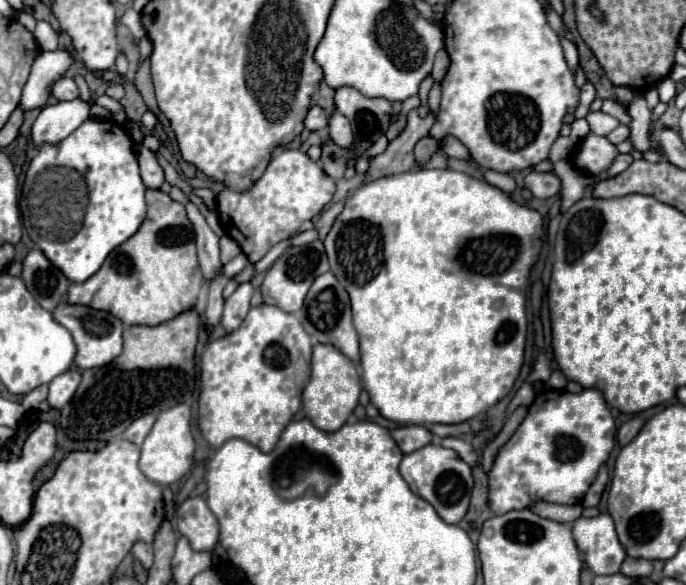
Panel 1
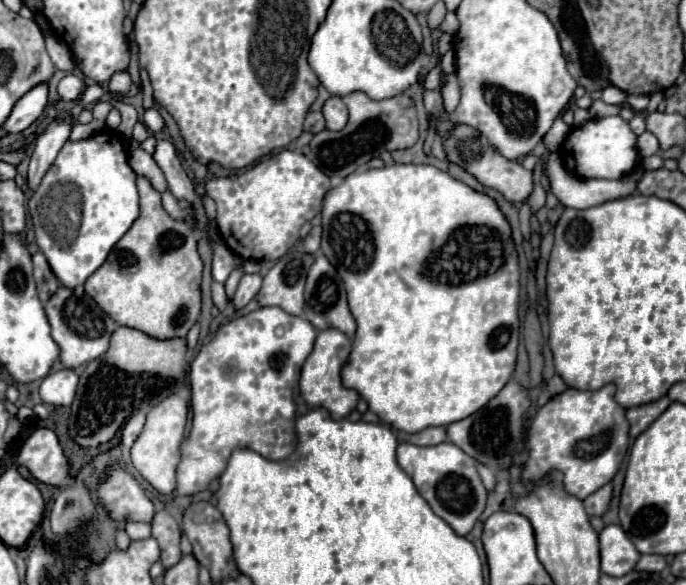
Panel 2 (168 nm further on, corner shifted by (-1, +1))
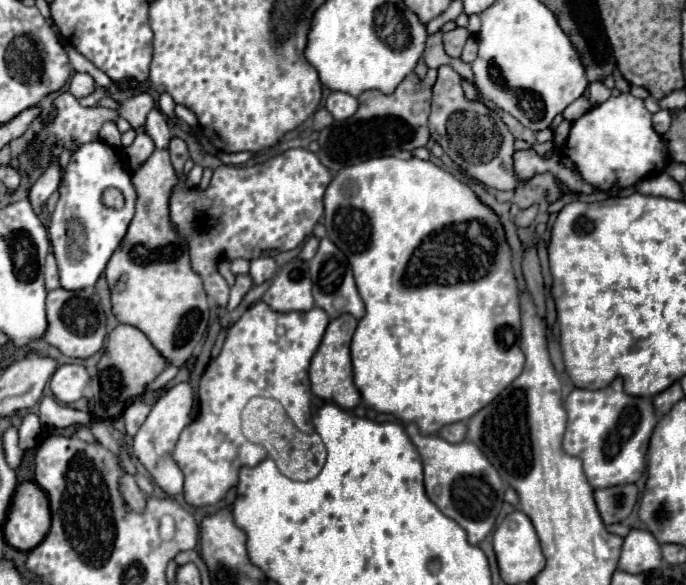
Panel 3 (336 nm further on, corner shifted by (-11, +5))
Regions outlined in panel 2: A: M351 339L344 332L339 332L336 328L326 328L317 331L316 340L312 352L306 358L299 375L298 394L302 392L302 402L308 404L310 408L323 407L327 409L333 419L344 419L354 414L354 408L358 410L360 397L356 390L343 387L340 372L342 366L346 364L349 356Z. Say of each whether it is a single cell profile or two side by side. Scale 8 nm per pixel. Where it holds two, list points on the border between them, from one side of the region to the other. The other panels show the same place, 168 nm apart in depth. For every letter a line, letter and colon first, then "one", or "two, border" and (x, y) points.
A: one

